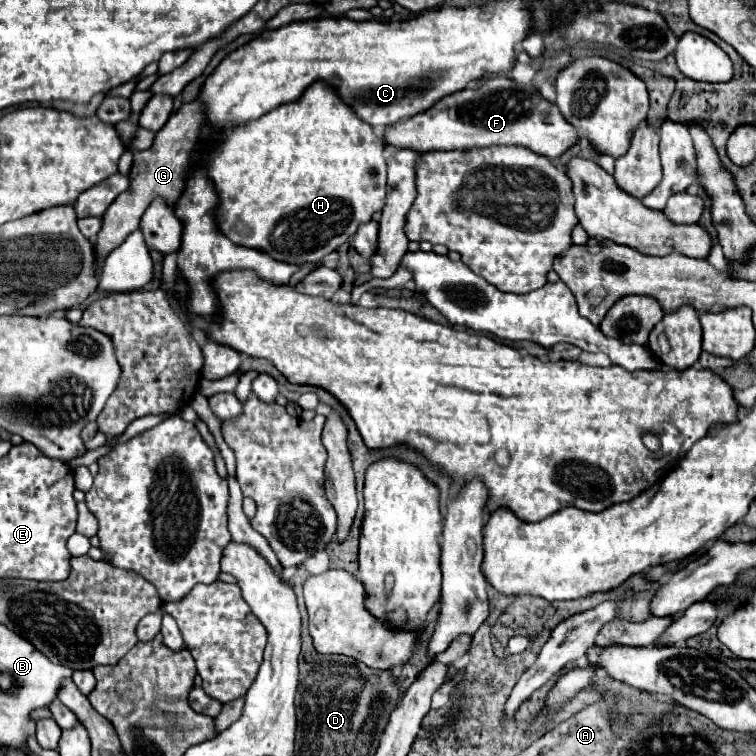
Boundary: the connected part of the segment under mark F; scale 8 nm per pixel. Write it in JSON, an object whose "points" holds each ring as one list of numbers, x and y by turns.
{"points":[[496,74,468,86,464,92,442,98,426,112,396,122,394,126,386,126,382,140,386,146,402,150,412,148,414,152,422,154,430,150,470,150,474,146,514,144,556,160,578,142,580,134,564,120,556,104,544,100,540,90,536,88,534,92,532,88,536,86,520,86,506,76]]}

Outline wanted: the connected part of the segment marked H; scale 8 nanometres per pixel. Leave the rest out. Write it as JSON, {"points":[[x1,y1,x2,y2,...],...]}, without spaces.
{"points":[[314,82,304,96,298,102,290,102,284,106,278,106,276,110,270,110,268,114,260,116,260,120,250,120,248,124,236,126,234,130,230,130,224,136,222,146,214,152,210,164,208,164,208,178,212,180,216,194,218,194,218,212,216,212,216,226,218,230,228,236,228,240,232,240,238,246,246,246,246,248,254,248,260,252,266,252,268,256,272,256,278,262,286,262,286,264,296,264,302,266,306,262,318,262,322,260,326,254,334,252,336,248,340,248,344,242,348,242,360,224,368,222,372,218,374,212,382,210,384,206,384,196,386,196,386,160,384,160,384,144,382,140,374,134,372,126,362,122,356,112,346,106,340,96,326,86,324,82]]}

